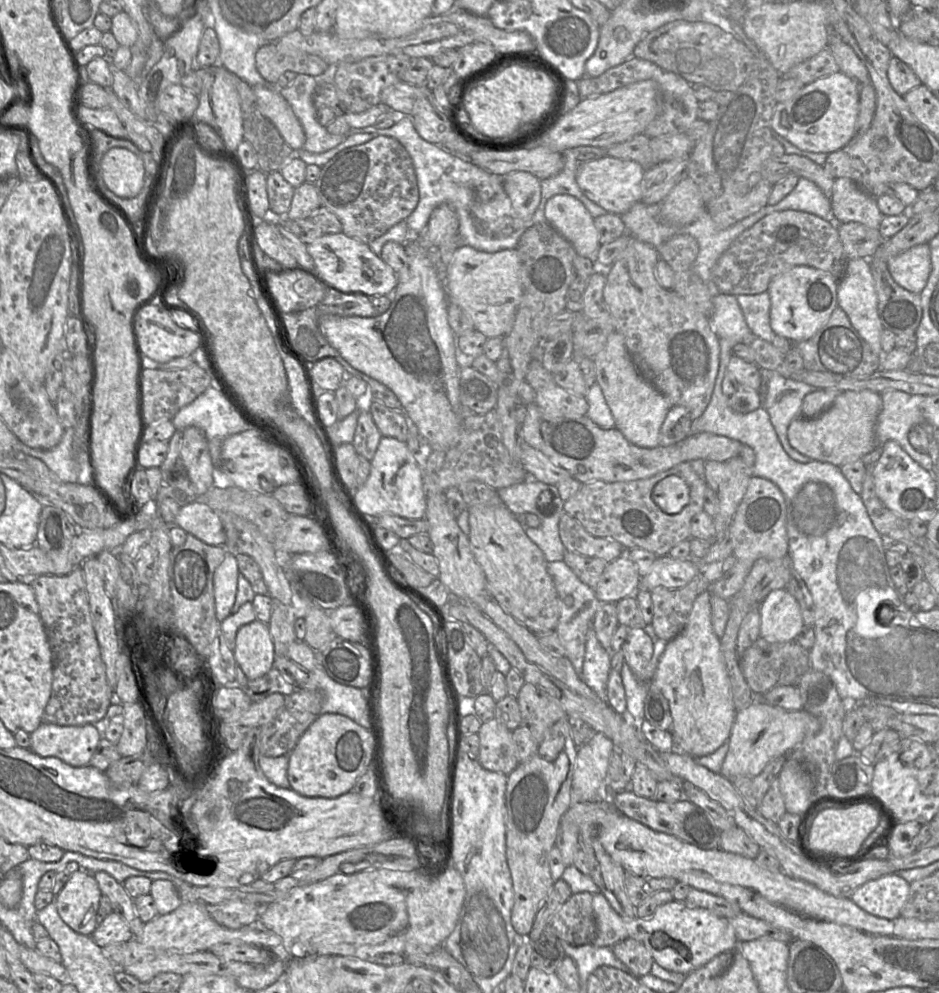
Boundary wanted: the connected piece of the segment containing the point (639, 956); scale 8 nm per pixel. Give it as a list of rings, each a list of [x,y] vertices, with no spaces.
[[[630,937],[615,944],[611,949],[614,956],[634,976],[642,977],[650,973],[654,960],[642,942]]]

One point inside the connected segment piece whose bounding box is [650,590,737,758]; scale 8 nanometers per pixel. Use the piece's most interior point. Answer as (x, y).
(691, 674)

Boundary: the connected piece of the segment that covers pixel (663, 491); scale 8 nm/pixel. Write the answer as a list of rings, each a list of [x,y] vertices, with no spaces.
[[[669,475],[653,487],[652,499],[663,512],[676,514],[689,503],[689,487],[681,477]]]

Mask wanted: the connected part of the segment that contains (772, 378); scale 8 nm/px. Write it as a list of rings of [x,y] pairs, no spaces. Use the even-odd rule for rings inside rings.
[[[761,371],[761,376],[762,384],[759,389],[762,396],[761,407],[769,414],[784,450],[797,462],[813,461],[791,447],[787,439],[787,429],[793,420],[801,417],[804,397],[818,389],[806,383],[785,378],[778,371]]]

